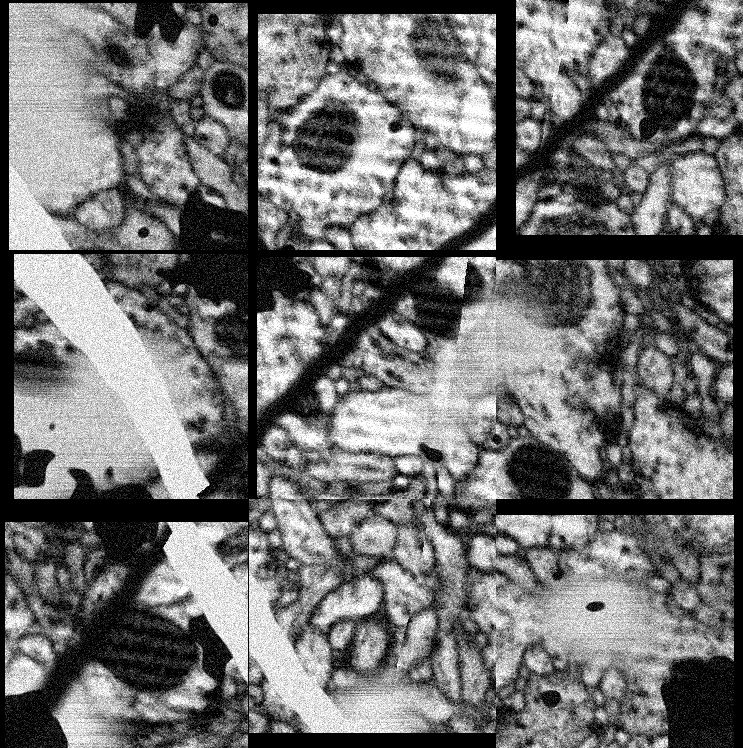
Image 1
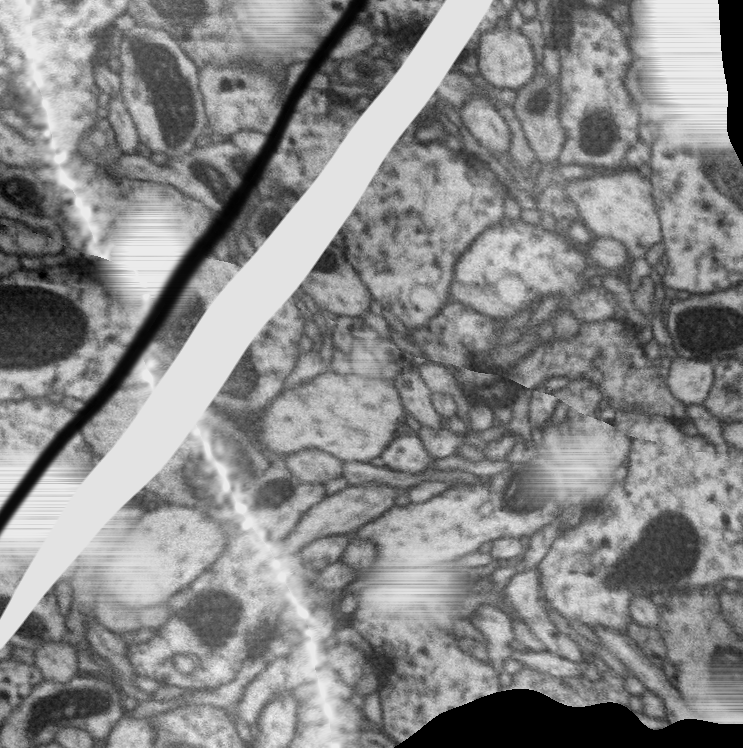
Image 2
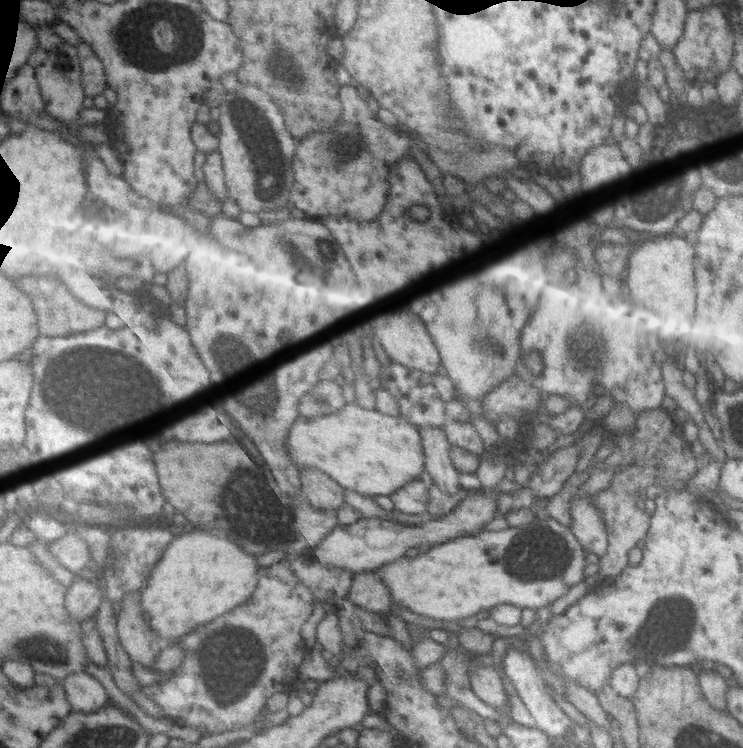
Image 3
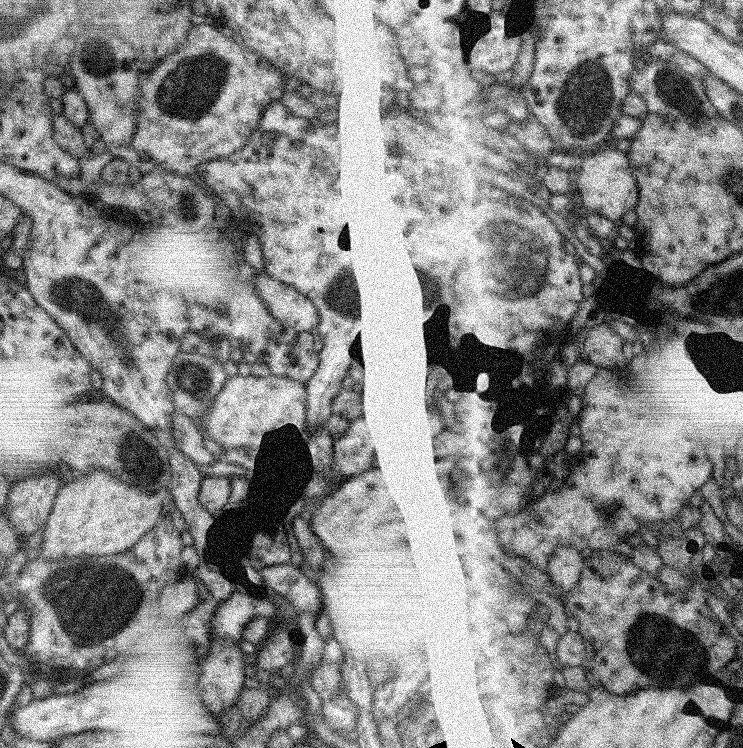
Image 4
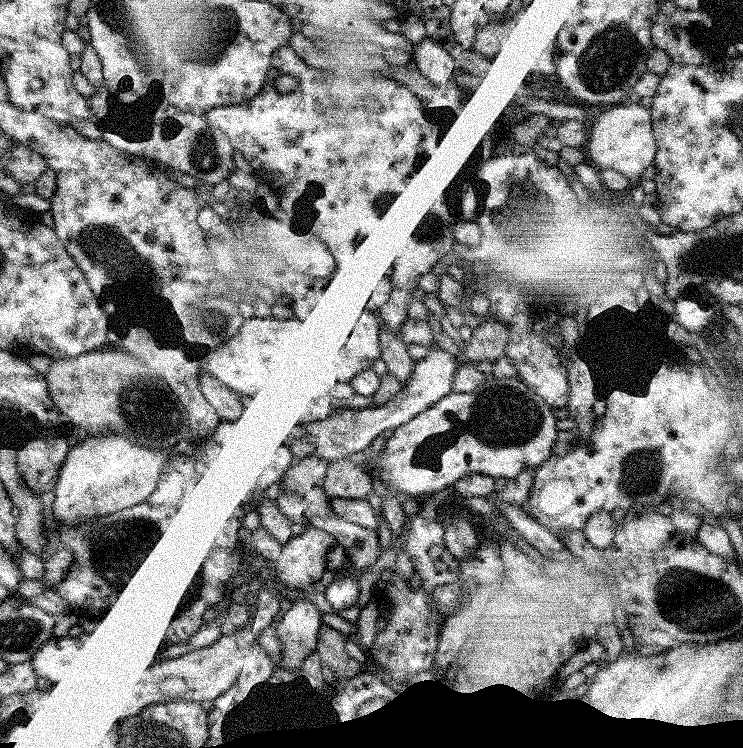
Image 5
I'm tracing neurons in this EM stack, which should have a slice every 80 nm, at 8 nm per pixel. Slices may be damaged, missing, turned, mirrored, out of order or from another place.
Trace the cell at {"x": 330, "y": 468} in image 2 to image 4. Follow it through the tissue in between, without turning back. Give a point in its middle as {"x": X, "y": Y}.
{"x": 189, "y": 439}

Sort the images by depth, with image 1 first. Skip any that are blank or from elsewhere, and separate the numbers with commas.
1, 4, 5, 3, 2

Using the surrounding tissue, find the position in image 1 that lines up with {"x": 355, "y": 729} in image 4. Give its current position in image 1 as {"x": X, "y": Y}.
{"x": 441, "y": 700}

